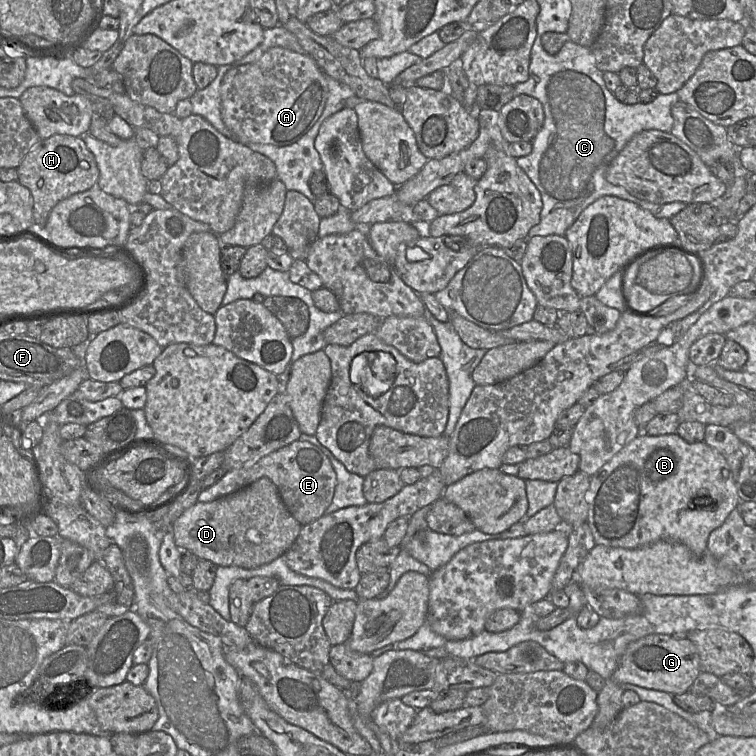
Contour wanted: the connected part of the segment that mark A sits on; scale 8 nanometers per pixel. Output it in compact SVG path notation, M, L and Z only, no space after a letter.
M272 47L256 62L229 70L223 77L220 97L222 121L237 137L237 142L243 145L261 143L283 147L305 136L319 119L328 98L328 82L311 56L282 47Z

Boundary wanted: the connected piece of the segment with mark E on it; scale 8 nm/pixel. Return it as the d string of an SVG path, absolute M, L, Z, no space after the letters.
M298 439L242 468L227 471L214 485L202 490L197 501L207 503L233 494L262 477L270 479L276 486L286 509L301 526L309 524L326 514L326 509L332 502L336 487L336 474L328 457L312 443Z

